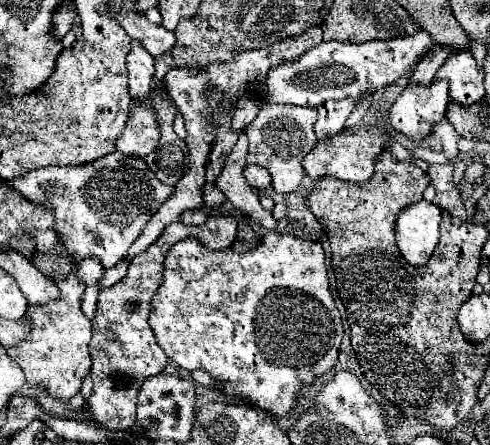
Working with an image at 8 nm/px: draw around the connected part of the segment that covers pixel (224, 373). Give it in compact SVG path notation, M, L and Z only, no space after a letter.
M268 231L246 253L236 253L232 247L212 251L196 237L182 239L166 255L164 277L154 293L148 323L158 345L180 367L188 371L202 369L216 379L222 393L252 403L252 407L264 409L278 419L290 417L298 395L316 377L330 373L338 365L338 349L344 337L340 313L328 289L324 257L320 241L276 231Z

